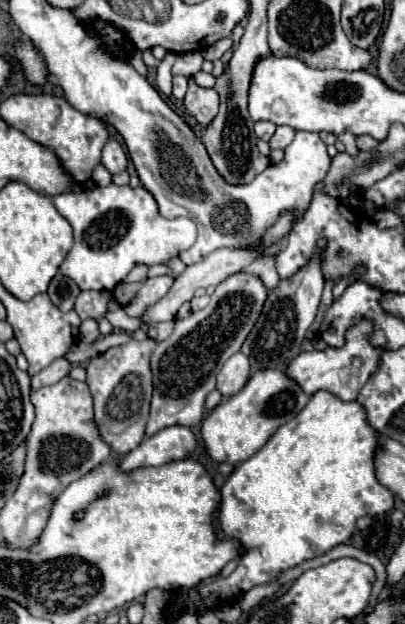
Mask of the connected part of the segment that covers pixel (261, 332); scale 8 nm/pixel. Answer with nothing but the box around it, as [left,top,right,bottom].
[240,238,326,370]

